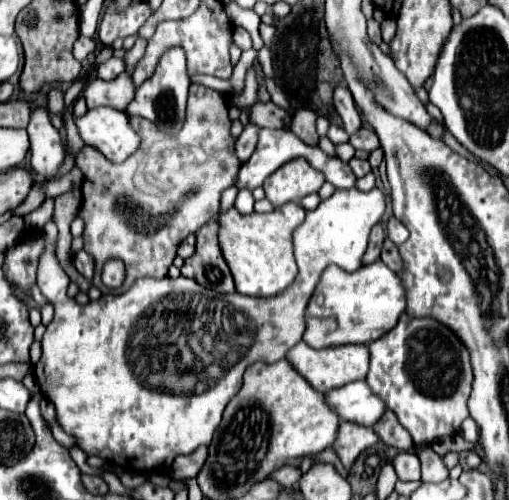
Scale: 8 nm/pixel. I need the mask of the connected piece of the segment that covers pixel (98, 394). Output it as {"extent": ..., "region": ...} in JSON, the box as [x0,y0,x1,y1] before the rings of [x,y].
{"extent":[34,187,386,471],"region":[[[356,187],[338,189],[314,211],[308,211],[304,223],[294,231],[298,277],[286,293],[274,299],[254,299],[240,293],[222,295],[212,289],[202,289],[194,279],[180,275],[178,279],[140,277],[122,295],[110,293],[90,305],[78,305],[67,295],[71,281],[56,255],[42,255],[38,265],[38,287],[54,305],[54,319],[42,337],[42,357],[34,367],[34,375],[44,395],[54,403],[58,423],[66,433],[76,437],[78,447],[86,455],[98,455],[134,471],[166,471],[174,457],[190,455],[200,445],[210,445],[220,425],[224,405],[238,393],[246,367],[254,361],[274,363],[284,359],[302,339],[306,329],[304,313],[324,269],[330,263],[348,273],[360,269],[370,229],[382,219],[384,211],[386,197],[378,187],[366,193]]]}

